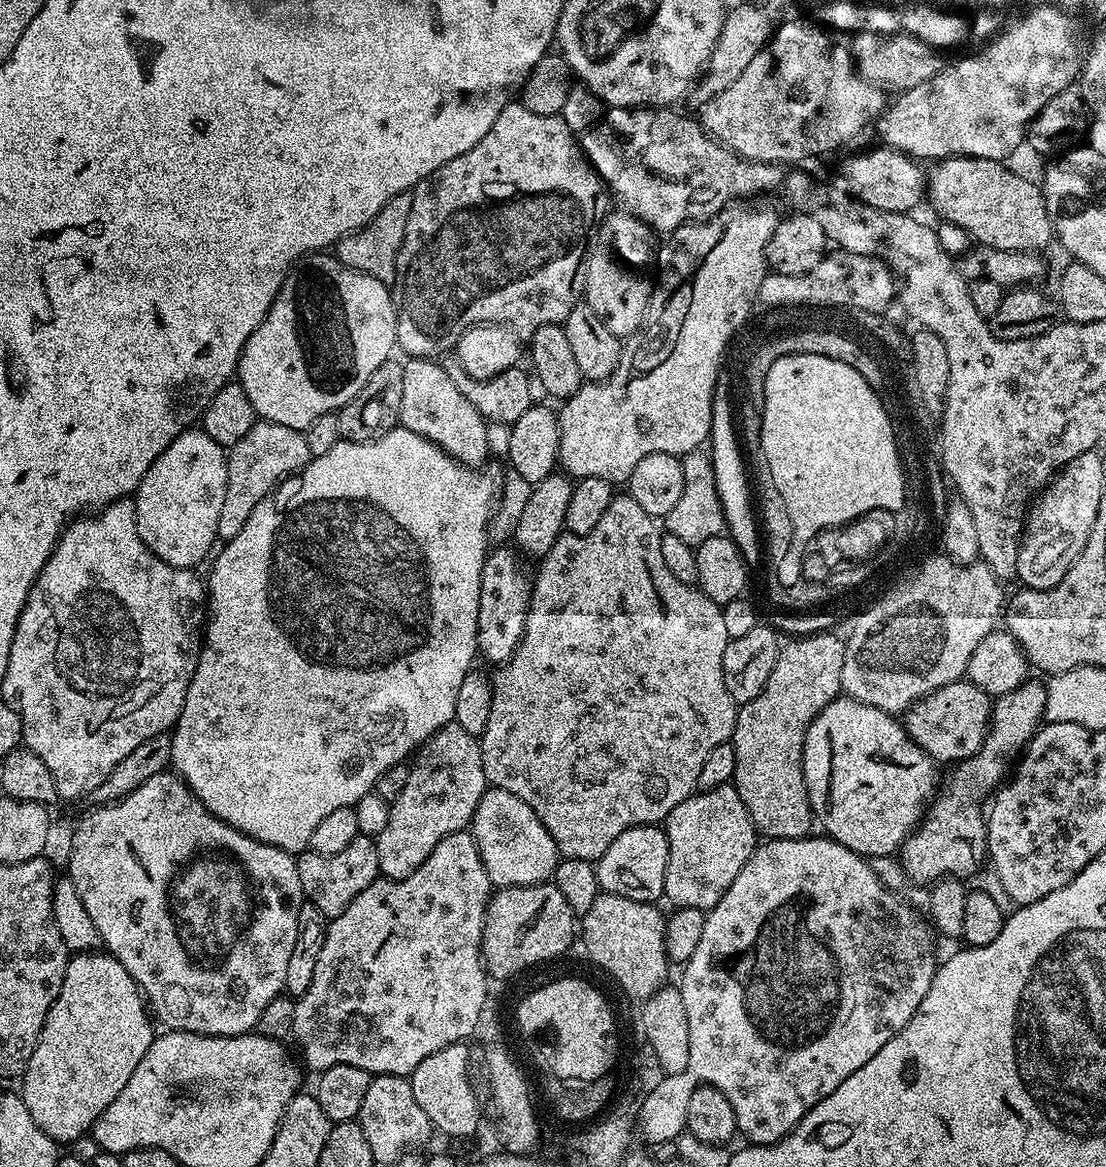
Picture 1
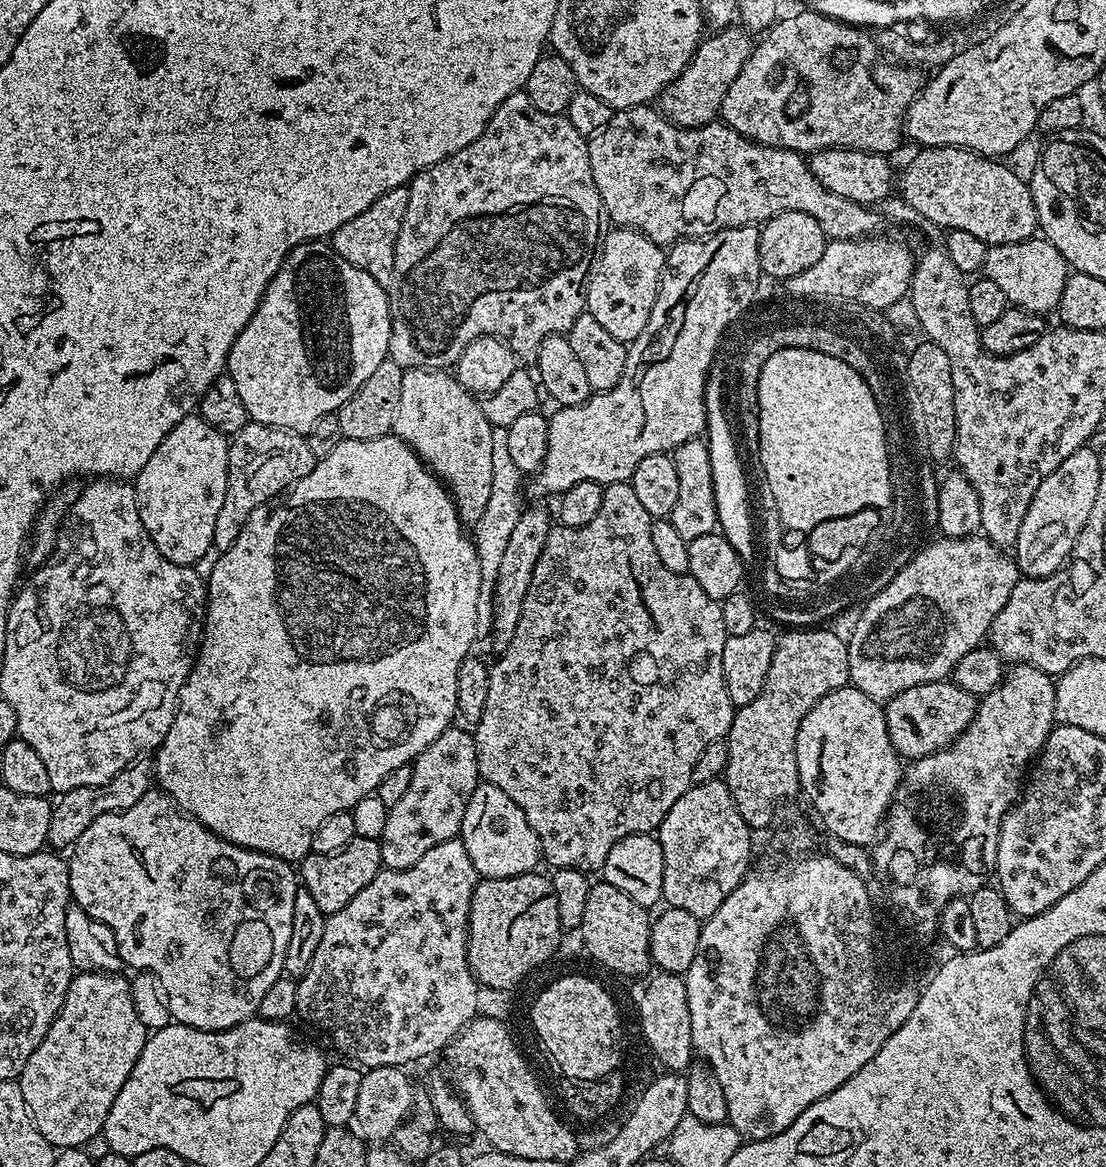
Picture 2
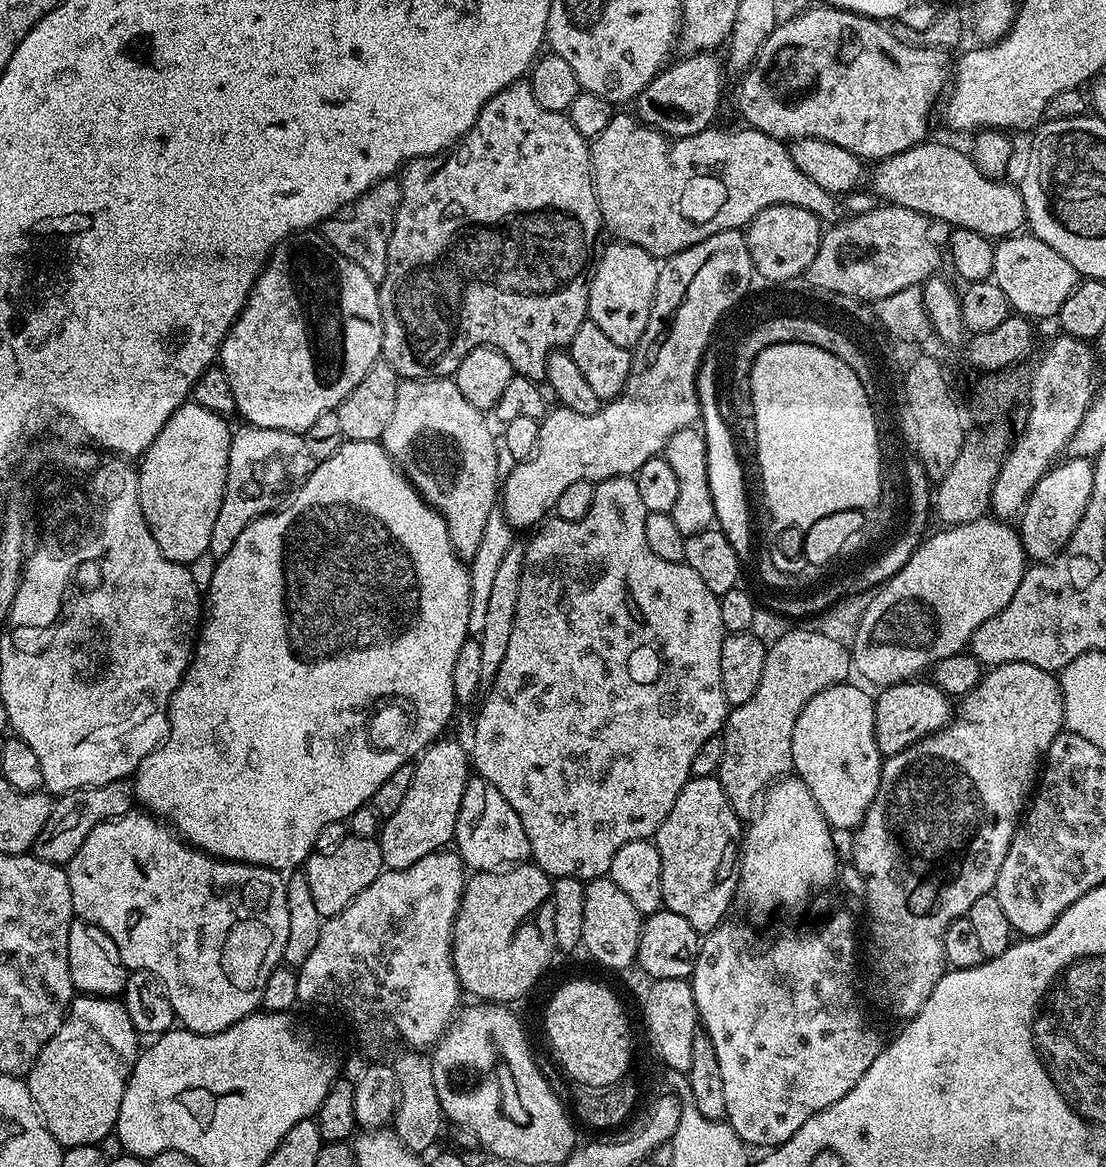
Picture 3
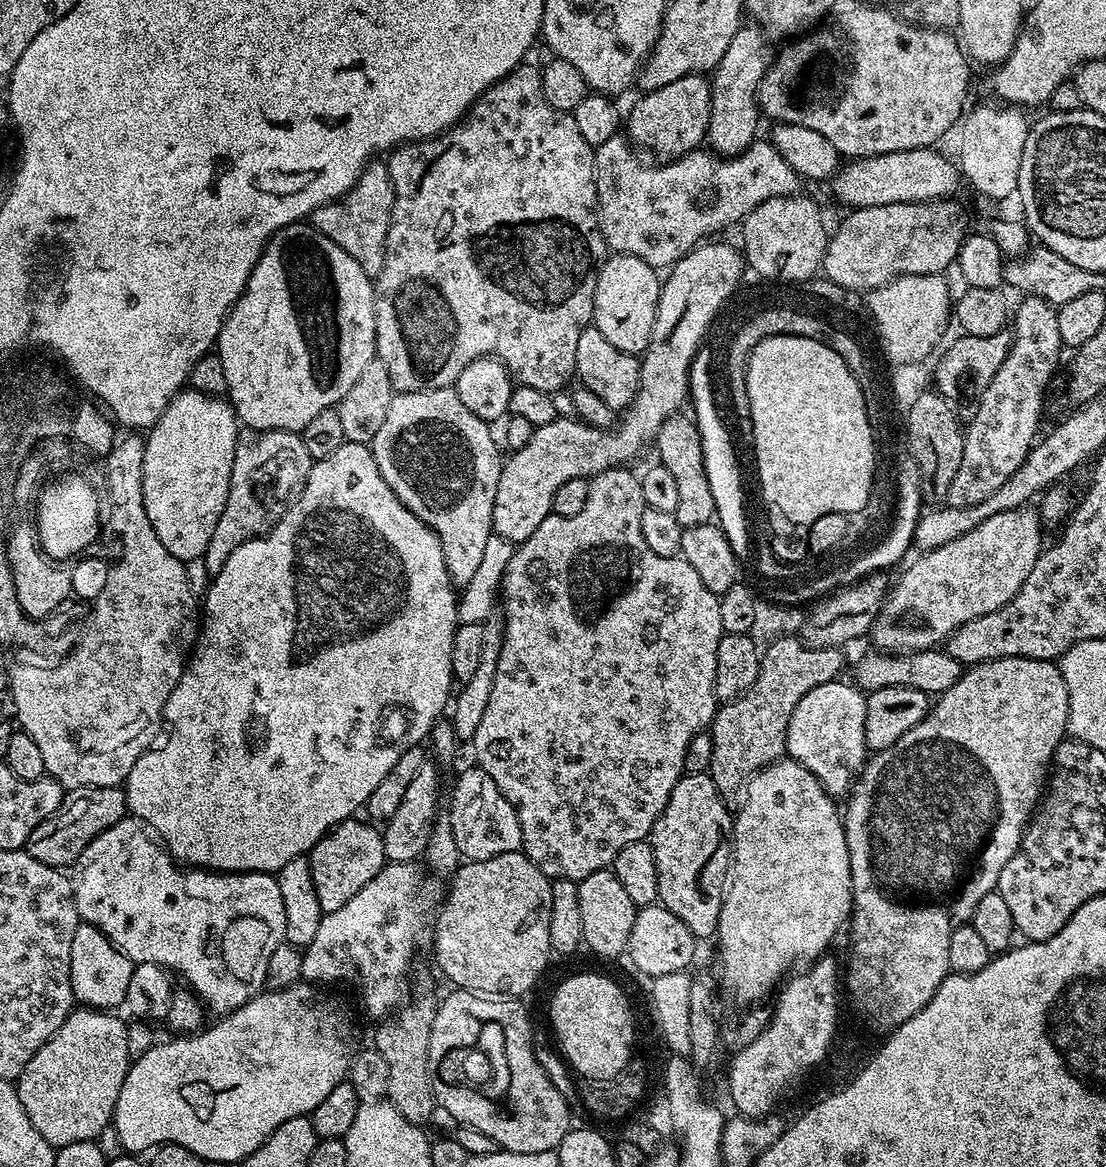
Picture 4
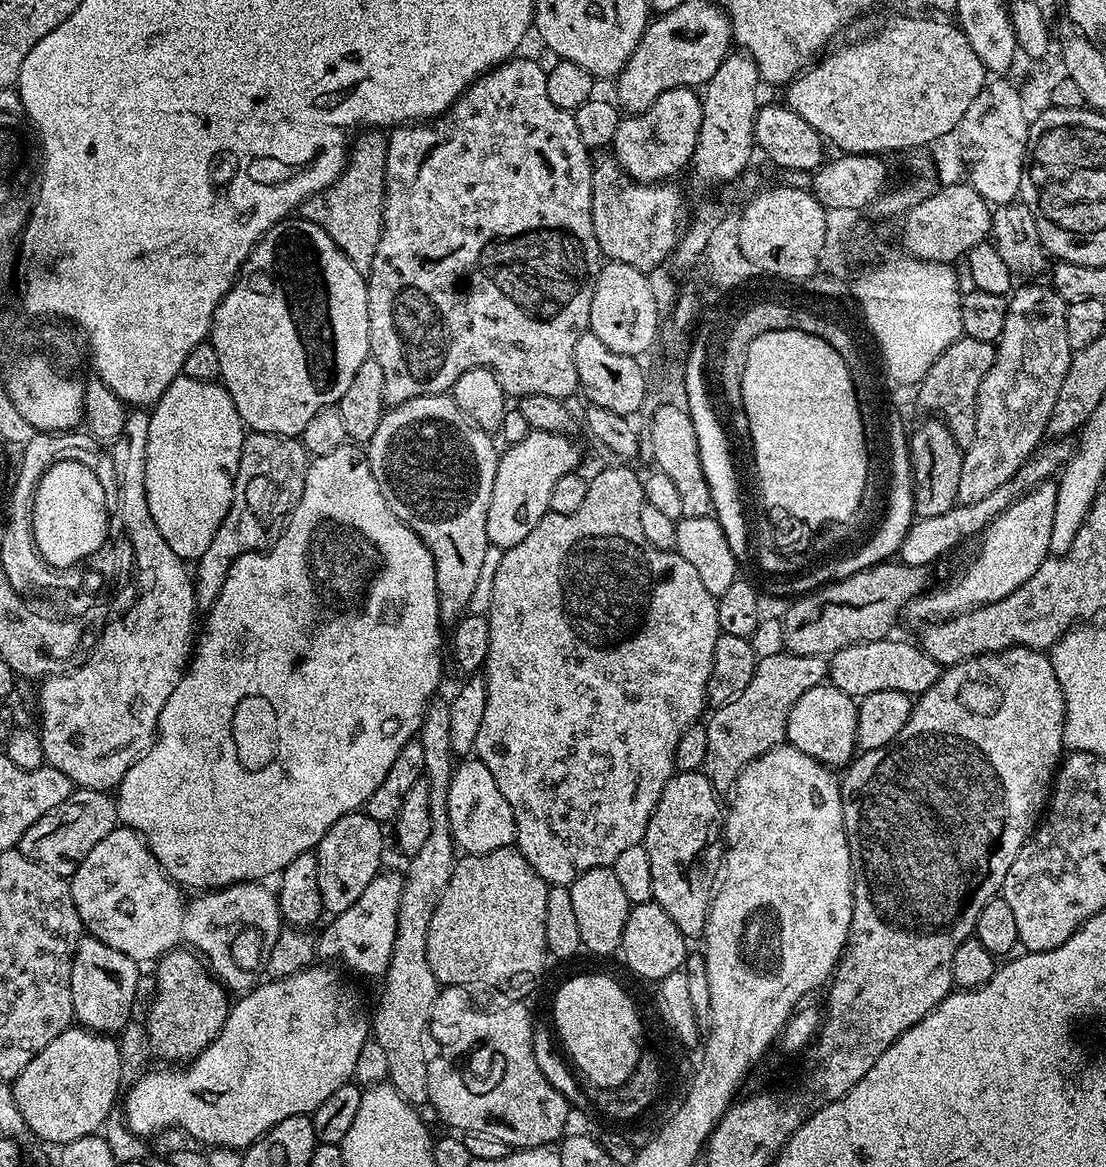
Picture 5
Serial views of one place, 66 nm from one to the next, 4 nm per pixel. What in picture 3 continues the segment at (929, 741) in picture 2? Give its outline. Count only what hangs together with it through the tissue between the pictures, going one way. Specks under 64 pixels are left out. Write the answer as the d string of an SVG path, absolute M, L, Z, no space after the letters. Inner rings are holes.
M924 678L880 688L875 701L874 736L880 755L884 758L906 750L939 728L945 728L954 715L954 704L950 697L938 685Z

